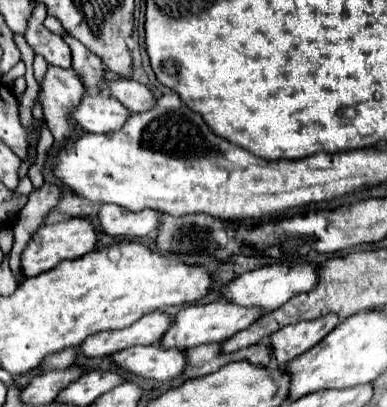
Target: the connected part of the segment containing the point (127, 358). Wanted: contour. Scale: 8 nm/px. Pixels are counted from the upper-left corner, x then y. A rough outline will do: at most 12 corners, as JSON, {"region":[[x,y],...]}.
{"region":[[125,348],[111,362],[125,372],[173,380],[187,364],[181,350]]}

